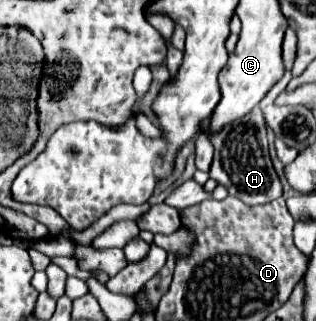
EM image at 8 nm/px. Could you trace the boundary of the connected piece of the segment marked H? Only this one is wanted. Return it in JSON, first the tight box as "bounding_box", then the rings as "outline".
{"bounding_box":[209,107,283,205],"outline":[[[255,107],[245,117],[233,121],[231,125],[223,127],[221,133],[213,135],[211,139],[215,147],[215,157],[211,163],[209,175],[227,187],[229,195],[245,201],[247,205],[259,205],[269,203],[277,197],[281,197],[283,187],[279,181],[279,175],[271,163],[269,157],[269,143],[267,143],[267,125],[265,117],[259,107]]]}

